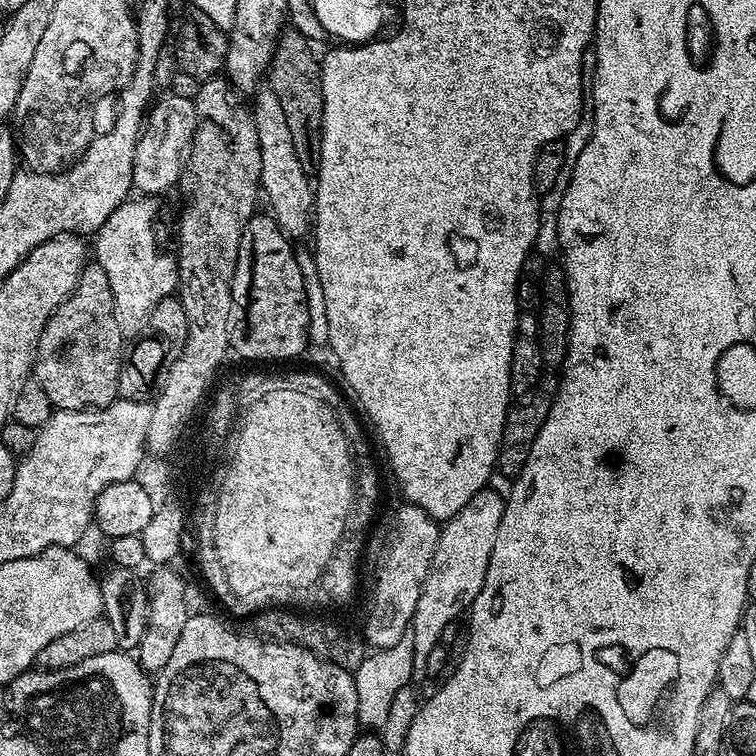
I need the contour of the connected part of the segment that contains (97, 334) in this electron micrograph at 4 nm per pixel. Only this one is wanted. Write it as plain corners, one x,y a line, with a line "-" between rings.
95,262
85,263
76,289
58,306
55,314
48,319
36,347
34,378
46,390
53,409
84,410
85,408
105,408
120,396
120,377
122,375
122,352
120,347
126,338
118,326
114,314
114,290
110,290
110,278

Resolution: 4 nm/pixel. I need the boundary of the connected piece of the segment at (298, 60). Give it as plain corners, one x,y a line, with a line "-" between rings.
293,28
285,31
272,56
269,65
268,84
276,92
276,97
283,107
287,125
294,142
295,154
301,168
307,173
315,173
320,163
320,138
324,127
324,103
322,102
322,86
320,65
314,58
309,41

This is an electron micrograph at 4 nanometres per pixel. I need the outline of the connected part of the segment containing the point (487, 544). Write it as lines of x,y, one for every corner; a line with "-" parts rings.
491,487
483,488
458,514
443,521
438,546
434,550
434,558
430,570
426,574
426,582
422,586
422,594
418,594
418,606
414,606
414,618
410,629
412,653
414,654
413,673
426,673
426,658
430,658
430,650
445,639
444,631
469,611
478,598
482,586
486,582
486,570
490,566
490,554
494,550
494,538
498,538
498,526
502,522
505,497
492,492

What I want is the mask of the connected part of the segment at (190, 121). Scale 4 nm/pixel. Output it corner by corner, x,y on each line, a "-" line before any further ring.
167,94
159,100
160,97
151,105
150,123
143,129
140,141
136,144
132,171
133,185
137,189
141,188
144,191
141,193
148,198
159,197
159,192
164,192
175,184
177,187
181,183
186,157
198,123
195,100
173,94

